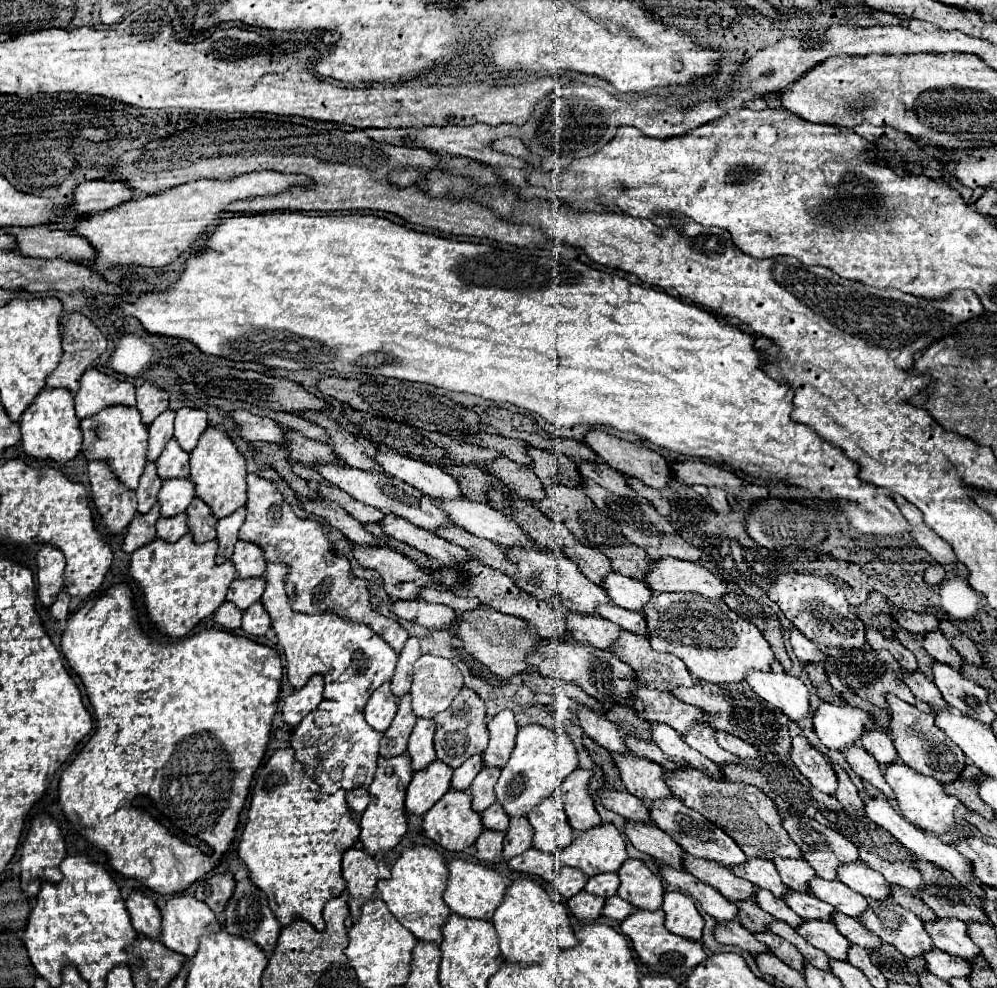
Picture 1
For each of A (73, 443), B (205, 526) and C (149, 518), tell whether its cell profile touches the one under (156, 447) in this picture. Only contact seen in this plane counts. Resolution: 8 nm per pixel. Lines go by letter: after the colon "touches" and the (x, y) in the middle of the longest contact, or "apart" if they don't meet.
A: apart
B: apart
C: apart

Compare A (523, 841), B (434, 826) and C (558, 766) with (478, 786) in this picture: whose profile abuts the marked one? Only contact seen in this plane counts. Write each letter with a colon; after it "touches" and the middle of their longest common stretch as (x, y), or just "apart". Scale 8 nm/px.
A: apart
B: touches (471, 803)
C: touches (494, 784)

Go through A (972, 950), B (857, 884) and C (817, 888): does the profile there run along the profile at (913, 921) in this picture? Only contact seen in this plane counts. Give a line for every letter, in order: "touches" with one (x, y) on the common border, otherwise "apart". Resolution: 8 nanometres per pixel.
A: touches (928, 934)
B: touches (879, 900)
C: touches (865, 910)

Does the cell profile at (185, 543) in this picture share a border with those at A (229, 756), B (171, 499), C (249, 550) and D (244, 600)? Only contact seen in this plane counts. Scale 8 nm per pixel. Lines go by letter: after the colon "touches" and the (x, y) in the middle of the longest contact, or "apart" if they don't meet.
A: touches (179, 637)
B: apart
C: touches (234, 567)
D: touches (228, 588)

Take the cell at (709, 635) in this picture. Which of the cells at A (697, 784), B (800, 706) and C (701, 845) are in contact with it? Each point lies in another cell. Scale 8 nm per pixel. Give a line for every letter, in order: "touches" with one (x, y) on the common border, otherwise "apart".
A: apart
B: touches (756, 670)
C: apart

